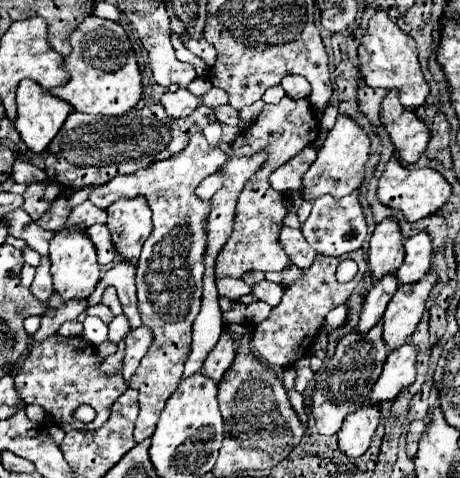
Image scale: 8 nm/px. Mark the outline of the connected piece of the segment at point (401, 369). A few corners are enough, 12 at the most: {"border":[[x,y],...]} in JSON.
{"border":[[416,346],[390,350],[370,400],[396,398],[416,380]]}

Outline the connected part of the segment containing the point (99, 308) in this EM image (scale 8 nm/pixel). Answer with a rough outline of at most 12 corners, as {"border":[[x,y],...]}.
{"border":[[104,304],[86,308],[88,316],[98,316],[110,324],[112,310]]}

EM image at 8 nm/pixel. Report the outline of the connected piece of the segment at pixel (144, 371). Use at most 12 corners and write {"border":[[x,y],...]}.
{"border":[[204,134],[90,194],[144,196],[154,230],[136,264],[154,340],[136,368],[134,440],[152,436],[190,354],[210,200],[228,156]]}

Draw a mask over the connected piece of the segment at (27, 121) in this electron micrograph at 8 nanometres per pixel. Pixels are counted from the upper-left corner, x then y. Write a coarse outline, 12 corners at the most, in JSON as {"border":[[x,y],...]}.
{"border":[[32,80],[18,86],[20,138],[48,148],[72,112]]}

